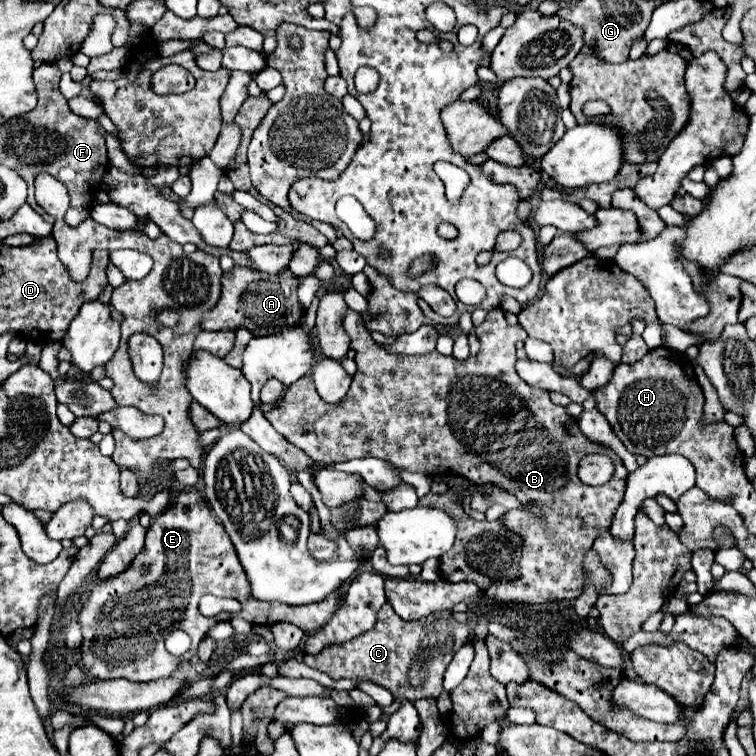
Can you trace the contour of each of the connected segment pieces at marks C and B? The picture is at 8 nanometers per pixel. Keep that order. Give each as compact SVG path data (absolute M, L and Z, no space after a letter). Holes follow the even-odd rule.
M388 603L378 611L378 621L376 625L366 631L364 635L344 643L344 645L330 645L326 647L320 655L306 655L304 663L310 665L312 669L324 671L333 680L339 679L372 679L374 683L386 687L396 699L408 699L416 701L422 697L438 697L442 693L442 677L446 667L450 665L454 653L468 641L468 627L460 625L454 617L452 611L440 611L440 615L428 615L428 619L414 619L414 621L404 621L398 619L396 611L388 607Z
M496 307L488 311L482 325L474 328L480 341L478 355L470 355L468 359L458 361L438 351L414 357L394 355L370 337L362 315L352 309L346 311L342 325L350 337L350 349L356 353L354 359L358 361L358 371L348 395L340 403L330 405L318 395L312 377L304 375L304 379L298 379L288 387L278 405L266 411L266 419L272 423L272 427L290 443L306 451L306 455L312 457L318 465L378 457L402 471L426 473L434 479L460 475L470 481L492 481L508 489L520 501L532 503L532 511L516 509L502 517L506 523L504 529L518 535L522 541L522 557L518 563L520 577L502 581L496 587L490 585L486 589L488 599L500 603L546 603L576 599L582 587L582 557L588 549L592 549L598 533L612 523L616 507L624 497L628 471L622 465L622 459L616 459L612 449L588 441L580 433L576 419L572 419L564 407L558 407L550 401L548 391L540 391L516 375L516 343L528 337L526 331L520 325L508 325L504 311ZM592 453L608 455L616 467L612 479L600 487L584 485L576 475L580 459Z

